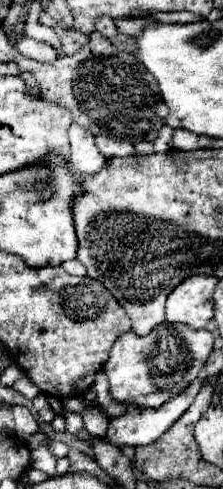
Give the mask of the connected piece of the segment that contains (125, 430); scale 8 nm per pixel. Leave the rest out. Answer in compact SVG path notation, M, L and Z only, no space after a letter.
M196 378L196 380L188 386L188 390L184 390L184 394L178 394L176 398L170 398L170 400L164 402L160 408L136 408L136 406L128 406L122 416L112 418L112 420L108 422L106 438L108 438L114 446L118 446L118 448L122 448L122 446L144 446L144 444L152 444L154 440L158 440L158 438L190 408L190 404L194 402L194 398L196 398L200 386L202 386L202 380Z

